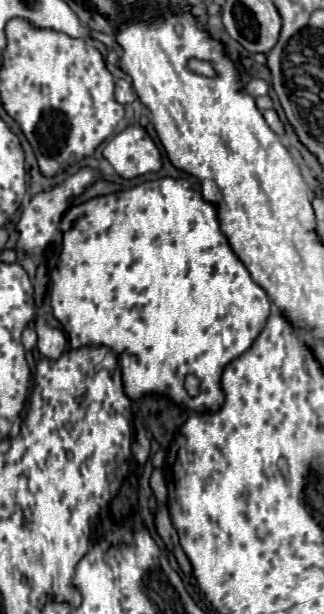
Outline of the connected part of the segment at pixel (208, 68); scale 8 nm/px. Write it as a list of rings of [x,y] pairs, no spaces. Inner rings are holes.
[[[190,58],[190,60],[188,60],[188,68],[190,68],[192,72],[196,72],[196,74],[202,74],[202,76],[216,76],[214,66],[212,66],[210,62],[206,62],[206,60]]]

